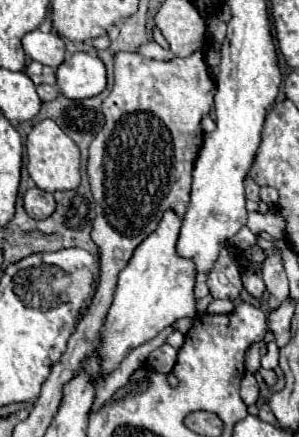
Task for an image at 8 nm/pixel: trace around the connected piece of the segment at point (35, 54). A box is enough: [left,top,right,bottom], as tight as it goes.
[23,29,65,69]

